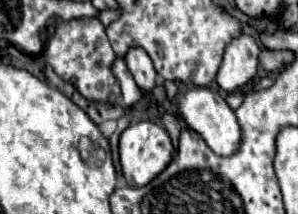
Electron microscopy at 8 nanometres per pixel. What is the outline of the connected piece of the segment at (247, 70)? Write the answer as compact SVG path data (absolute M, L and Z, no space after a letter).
M240 34L232 38L232 42L224 50L224 58L216 76L220 88L226 92L234 92L246 86L256 76L258 54L260 46L252 36Z

